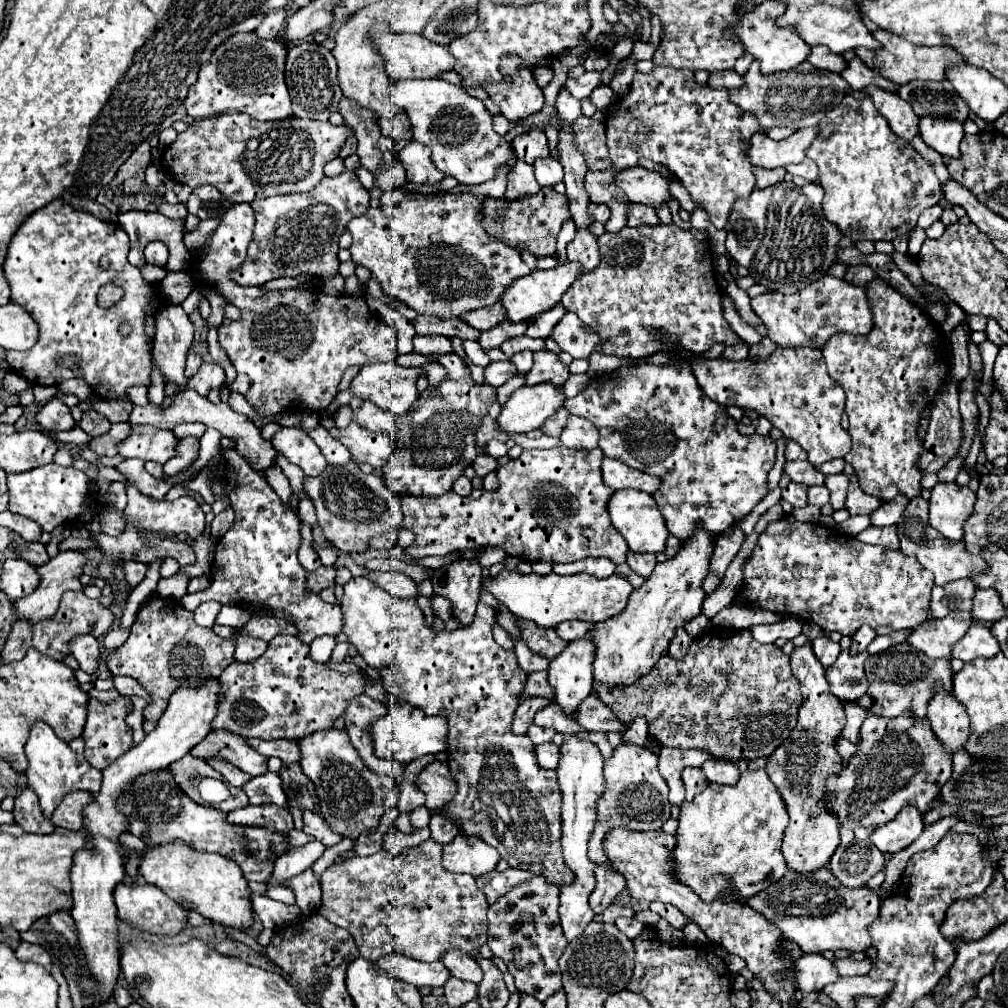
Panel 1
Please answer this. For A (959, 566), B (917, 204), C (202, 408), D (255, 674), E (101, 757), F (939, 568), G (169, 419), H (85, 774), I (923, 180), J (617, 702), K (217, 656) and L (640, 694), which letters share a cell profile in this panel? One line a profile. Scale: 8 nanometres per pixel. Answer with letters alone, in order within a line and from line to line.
A F
B I
C G
D
E
H
J L
K

